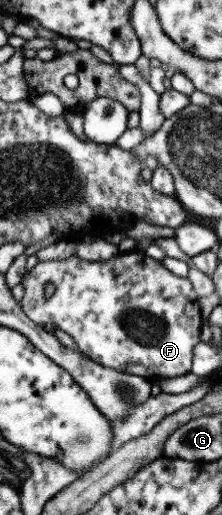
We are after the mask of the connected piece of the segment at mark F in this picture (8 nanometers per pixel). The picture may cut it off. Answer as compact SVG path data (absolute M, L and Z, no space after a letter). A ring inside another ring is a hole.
M135 250L118 253L106 262L86 262L75 255L69 258L62 258L61 260L37 262L31 271L23 274L21 284L24 291L23 297L18 302L18 306L23 314L25 314L29 320L32 320L31 322L33 322L33 324L39 326L39 328L43 328L43 325L51 326L72 337L79 351L86 357L89 357L93 362L119 372L143 377L145 380L153 380L156 377L175 378L190 372L192 351L199 342L199 332L201 331L201 326L203 326L203 320L199 312L198 298L191 284L187 281L187 278L179 278L169 273L167 268L163 267L159 261L147 256L145 252ZM46 288L52 288L49 296L46 296Z

